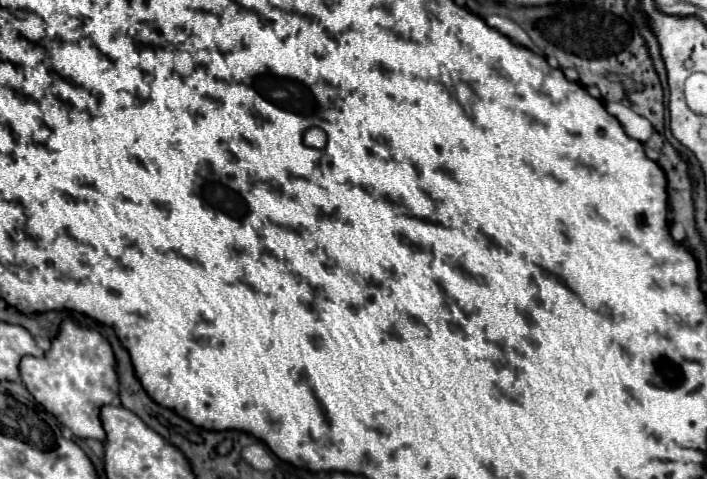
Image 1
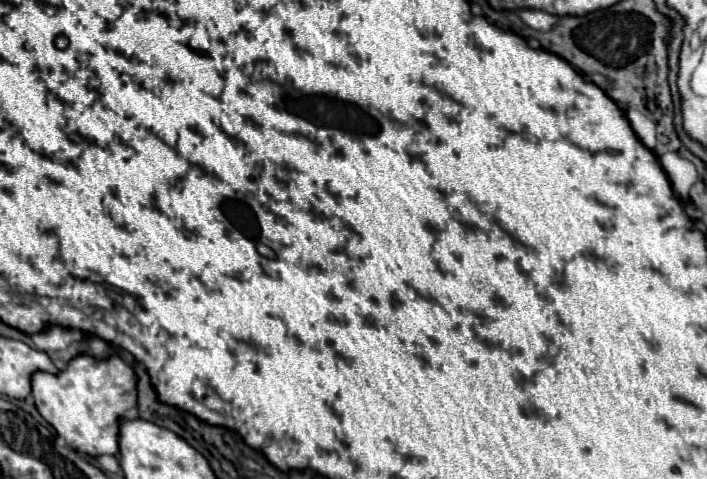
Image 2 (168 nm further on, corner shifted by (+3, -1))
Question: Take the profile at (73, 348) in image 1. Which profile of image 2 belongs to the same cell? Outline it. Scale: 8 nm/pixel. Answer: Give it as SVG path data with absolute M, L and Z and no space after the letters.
M77 356L69 362L67 370L59 374L37 372L33 376L33 400L39 414L65 438L77 452L89 456L119 454L119 420L125 412L137 406L137 376L119 358L95 360L91 356Z

